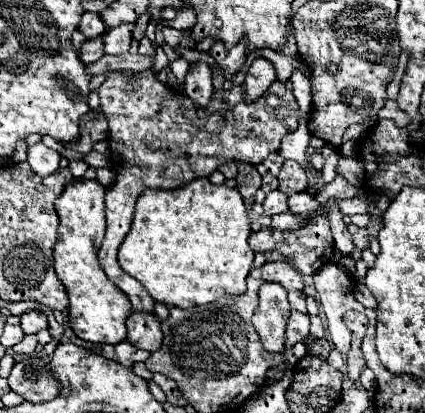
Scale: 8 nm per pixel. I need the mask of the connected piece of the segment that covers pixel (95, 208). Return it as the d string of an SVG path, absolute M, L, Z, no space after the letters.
M75 179L55 199L55 211L59 215L59 227L57 227L57 241L53 247L53 261L55 261L55 273L69 293L69 325L73 333L83 341L117 345L125 341L127 333L125 321L131 315L131 303L127 301L127 297L123 297L121 289L115 289L115 285L107 281L107 275L103 273L97 261L97 249L105 237L105 187L95 179Z

